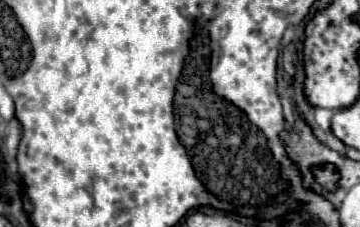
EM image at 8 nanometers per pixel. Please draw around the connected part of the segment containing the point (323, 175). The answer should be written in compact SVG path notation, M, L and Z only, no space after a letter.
M331 166L325 168L325 170L317 170L317 168L315 168L315 178L317 178L321 184L325 184L329 190L335 188L335 180L337 180L337 178L335 178Z

